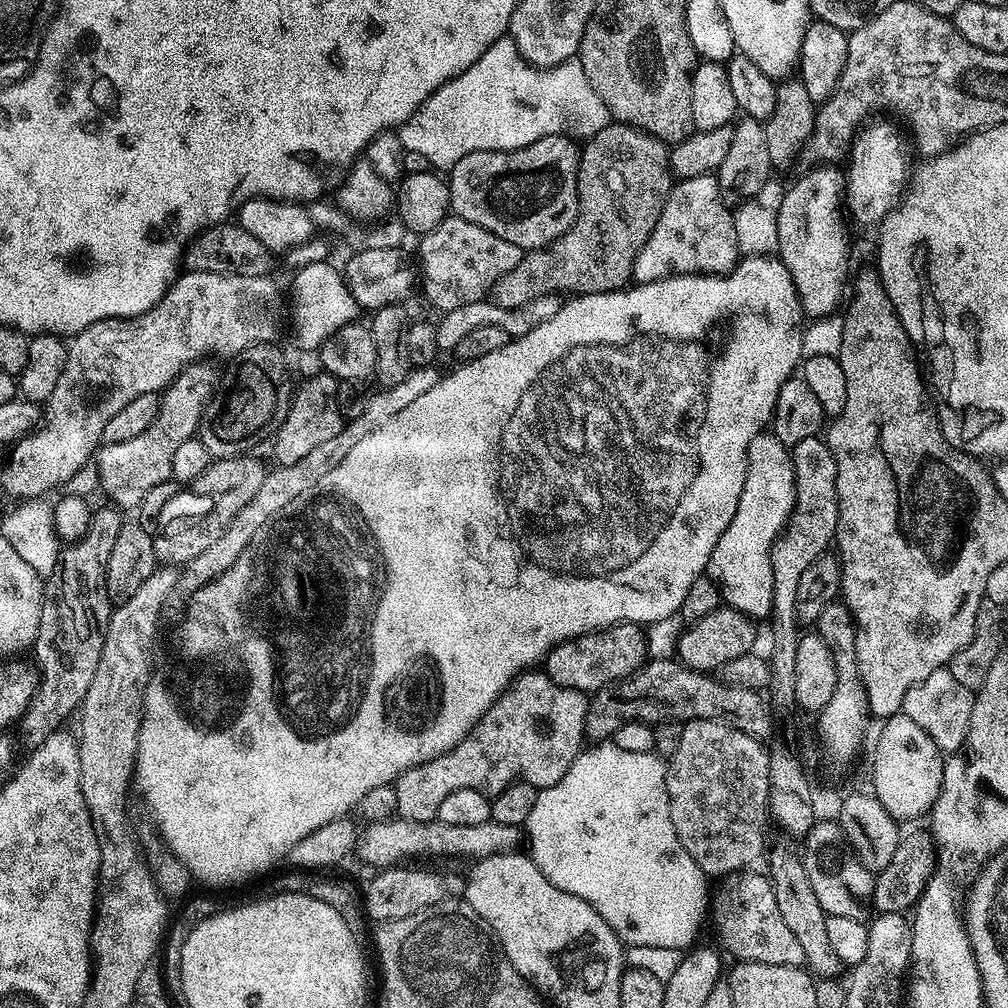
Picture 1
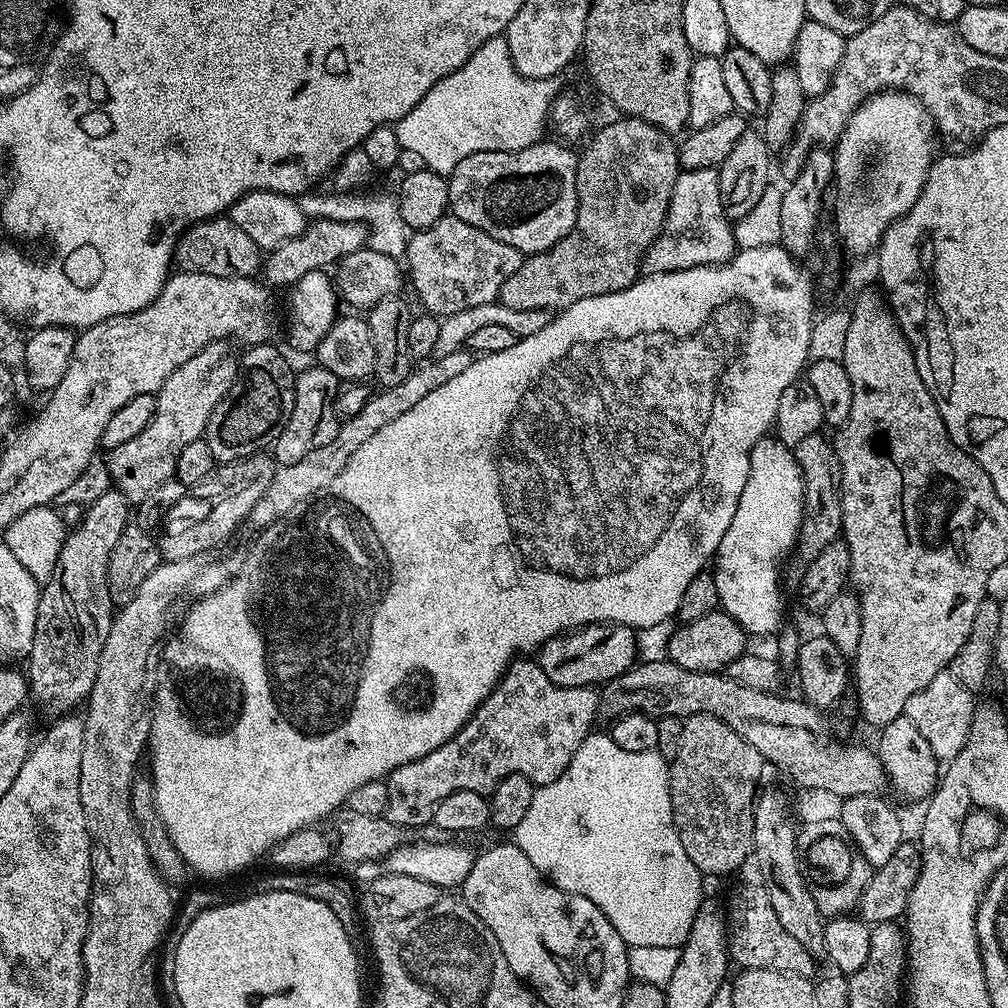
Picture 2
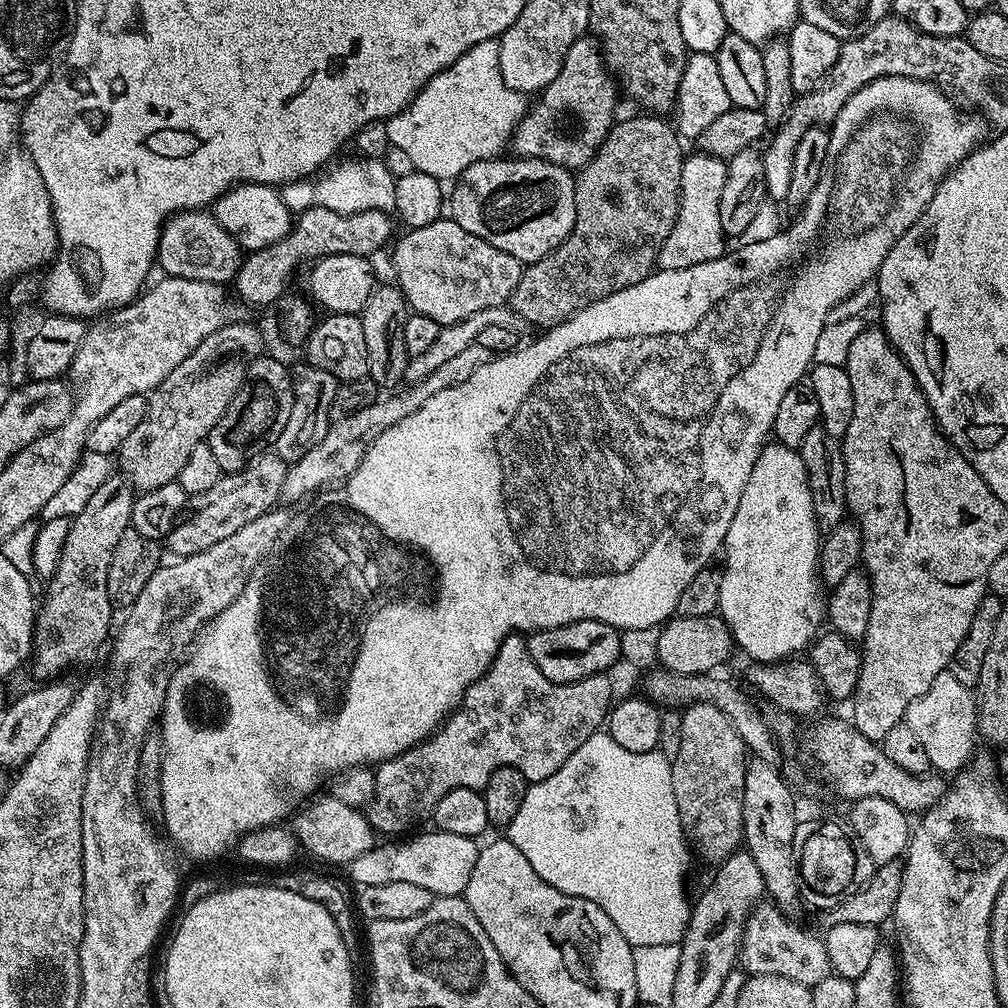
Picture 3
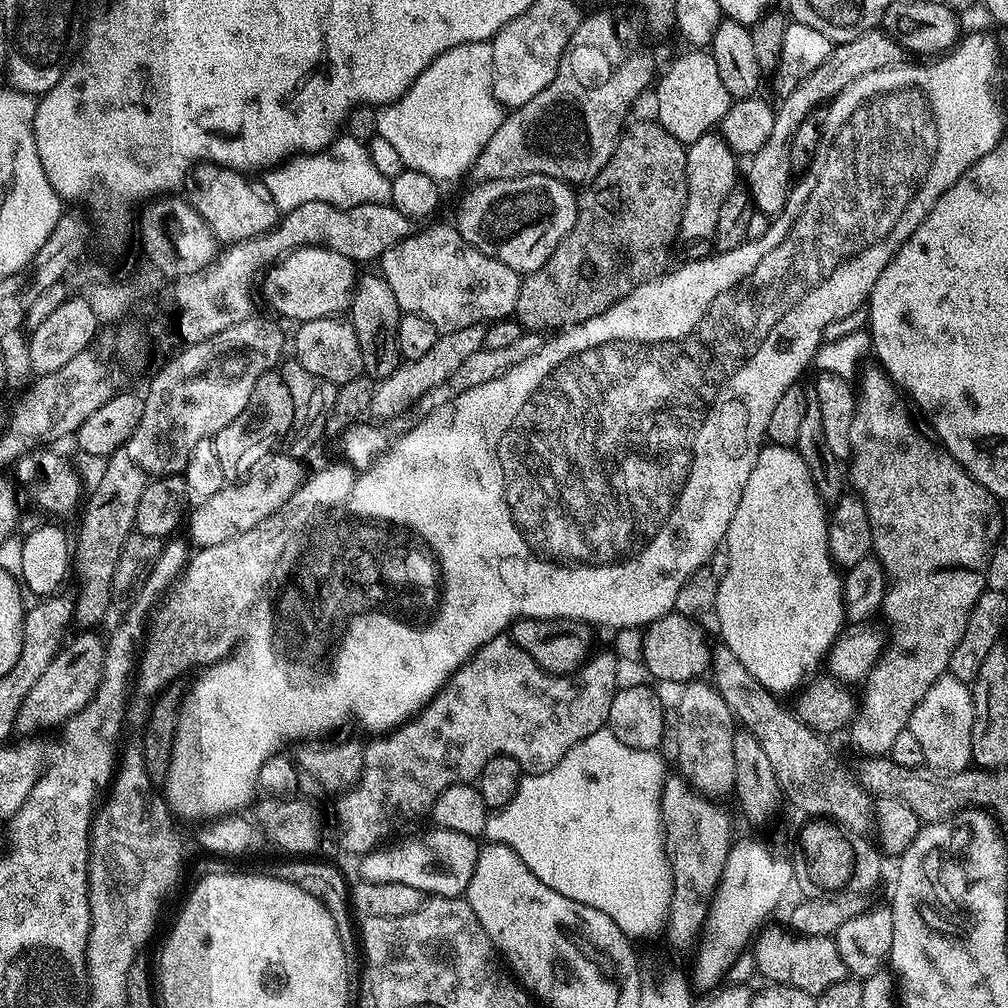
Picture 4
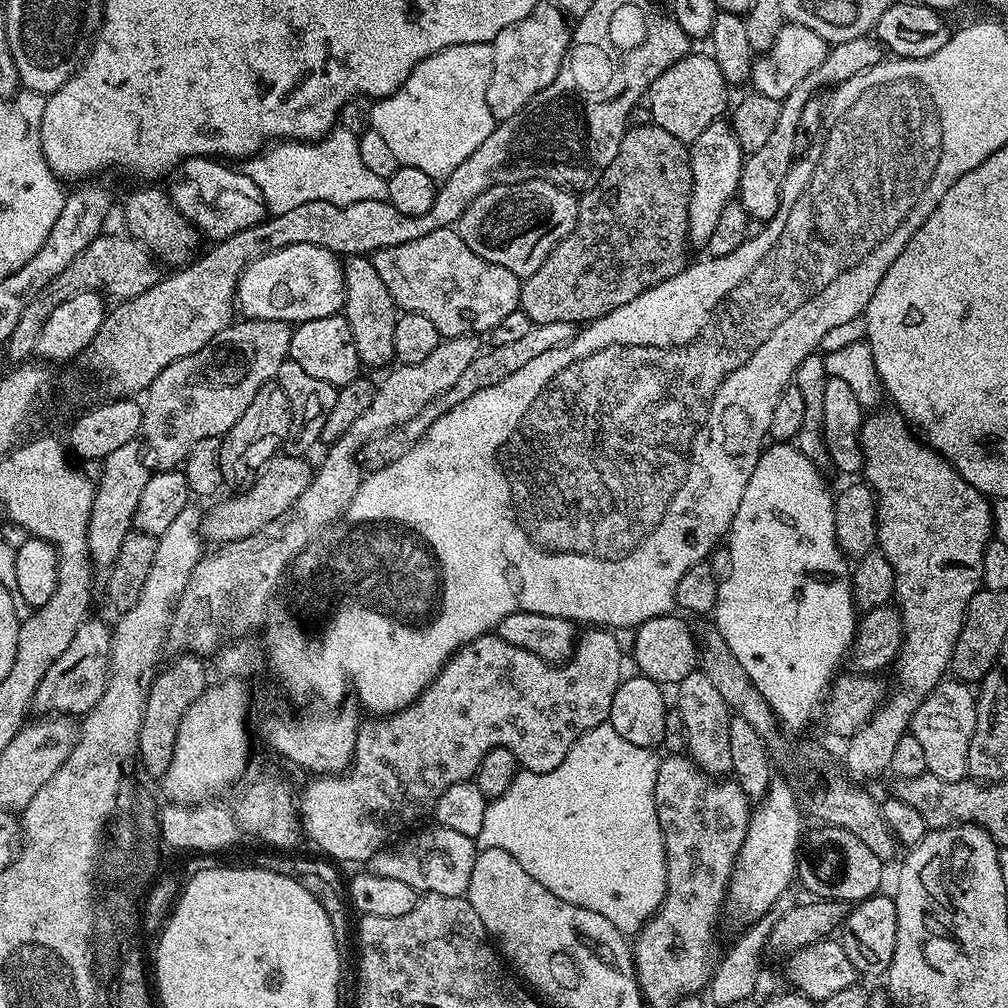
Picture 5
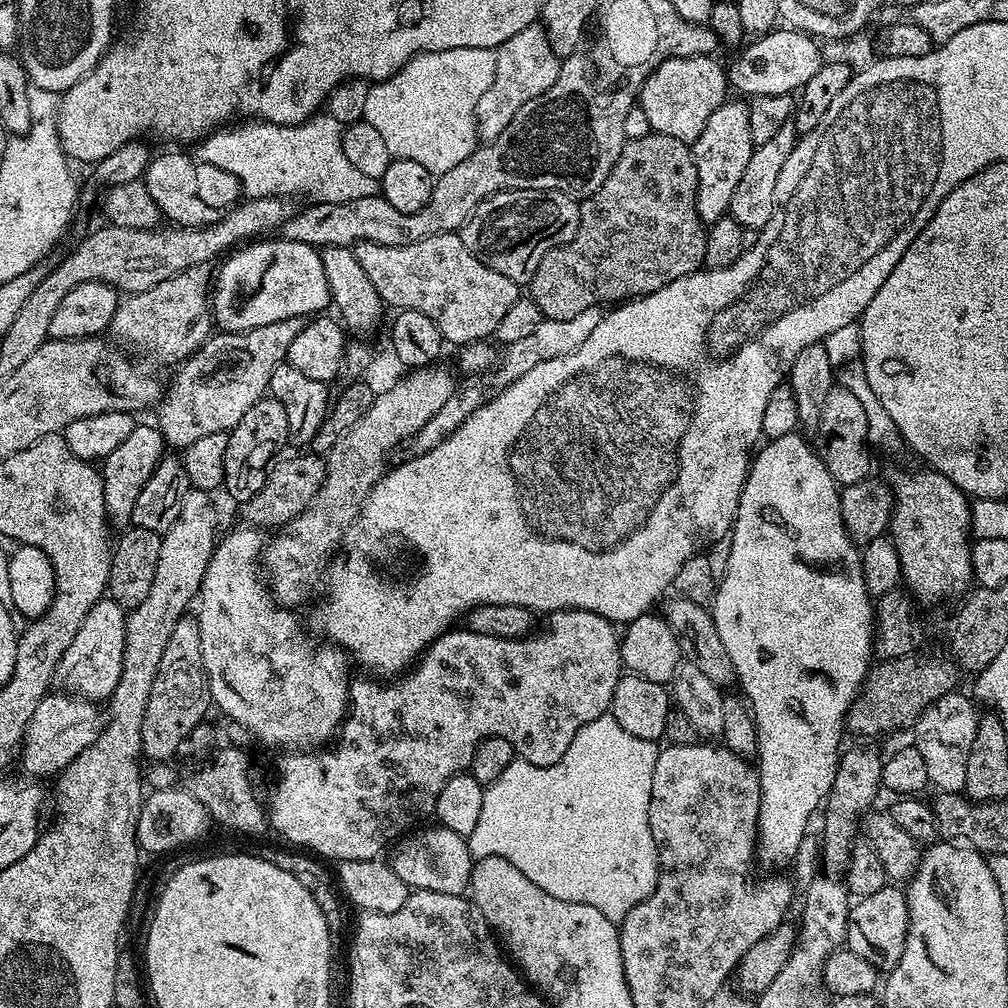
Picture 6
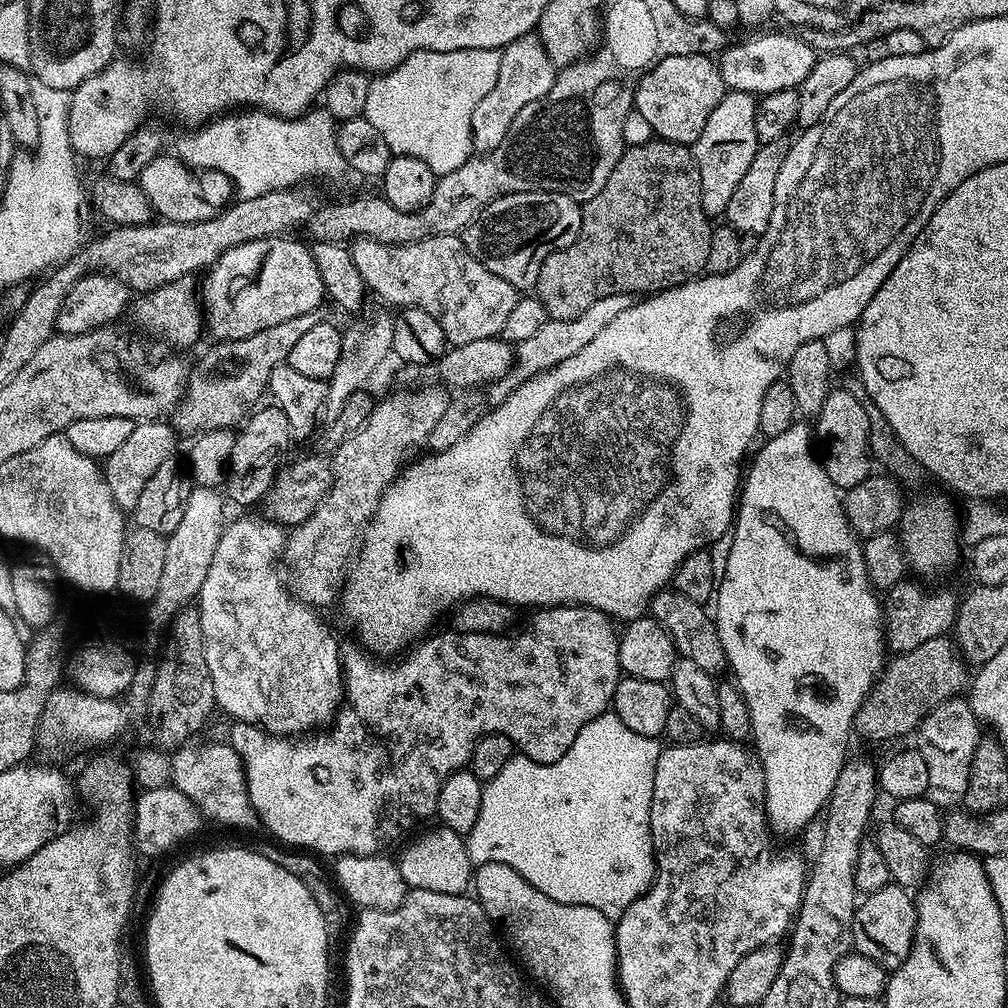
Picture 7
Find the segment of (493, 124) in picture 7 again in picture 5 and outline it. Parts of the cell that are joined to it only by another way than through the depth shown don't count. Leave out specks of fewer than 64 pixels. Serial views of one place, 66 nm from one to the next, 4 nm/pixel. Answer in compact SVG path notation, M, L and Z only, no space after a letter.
M542 2L534 6L526 18L514 26L502 29L490 41L492 73L490 86L486 90L486 102L497 121L508 120L518 114L518 110L522 110L522 106L526 106L534 94L546 90L546 86L554 82L571 40L569 17L555 2Z

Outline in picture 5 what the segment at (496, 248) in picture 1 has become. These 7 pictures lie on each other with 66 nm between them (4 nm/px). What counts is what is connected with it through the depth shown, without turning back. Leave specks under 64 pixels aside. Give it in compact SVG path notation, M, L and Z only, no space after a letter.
M439 228L430 234L422 234L422 238L414 238L414 242L383 248L371 253L370 259L374 270L378 270L378 278L382 278L386 290L390 290L390 298L397 309L430 318L444 338L487 334L491 328L498 326L498 322L502 322L502 318L506 318L506 314L520 307L521 277L510 274L506 266L494 266L494 262L478 258L478 254L474 254L474 250L462 242L459 231L452 228Z

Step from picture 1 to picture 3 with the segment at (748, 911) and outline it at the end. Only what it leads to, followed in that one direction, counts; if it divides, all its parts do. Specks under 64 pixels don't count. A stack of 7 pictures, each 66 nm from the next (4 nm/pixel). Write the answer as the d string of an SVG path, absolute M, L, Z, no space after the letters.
M761 902L752 909L740 943L739 963L745 973L753 976L778 974L812 988L822 982L822 978L833 975L830 954L826 954L826 946L819 935L803 932L794 921L787 920L779 911L783 912L772 902Z

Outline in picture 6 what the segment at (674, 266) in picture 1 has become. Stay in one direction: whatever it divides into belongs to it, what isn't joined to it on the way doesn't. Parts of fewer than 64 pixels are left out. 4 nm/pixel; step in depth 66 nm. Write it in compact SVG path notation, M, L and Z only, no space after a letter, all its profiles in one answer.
M729 98L722 106L718 106L718 110L710 114L702 134L698 134L698 138L690 145L698 170L696 205L700 220L706 226L729 215L728 207L730 198L734 198L734 186L738 186L738 181L742 179L746 162L750 162L754 145L750 134L749 105L743 99L740 100Z

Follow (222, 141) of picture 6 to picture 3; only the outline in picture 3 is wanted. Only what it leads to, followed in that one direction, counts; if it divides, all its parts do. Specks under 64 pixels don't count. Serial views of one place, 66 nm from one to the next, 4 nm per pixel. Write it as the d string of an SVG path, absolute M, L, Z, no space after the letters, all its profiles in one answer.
M355 159L344 160L341 164L333 163L311 178L295 180L292 184L283 185L282 195L286 206L294 214L305 212L314 206L322 206L326 210L334 210L338 214L354 214L362 210L395 213L394 186L396 185L396 177L390 174L390 170L386 170L383 159Z

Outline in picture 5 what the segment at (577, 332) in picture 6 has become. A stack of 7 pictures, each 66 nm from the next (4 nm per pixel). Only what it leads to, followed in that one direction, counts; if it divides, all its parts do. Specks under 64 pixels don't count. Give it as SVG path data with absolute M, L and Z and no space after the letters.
M570 322L533 324L523 338L515 340L507 346L489 347L487 350L481 351L480 356L474 358L474 362L470 362L470 366L466 366L466 370L462 370L458 382L454 382L454 386L450 386L434 401L435 407L440 412L448 412L466 398L470 398L470 394L474 394L478 390L486 390L486 386L498 386L498 382L502 382L502 378L510 378L510 374L514 374L514 370L522 370L522 366L526 366L526 362L531 362L533 358L538 358L538 354L546 354L546 350L552 350L560 344L565 344L576 335L577 331L577 325Z

